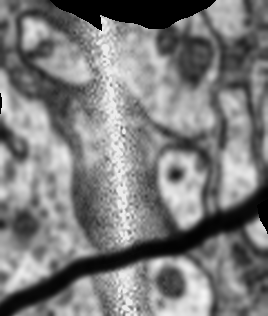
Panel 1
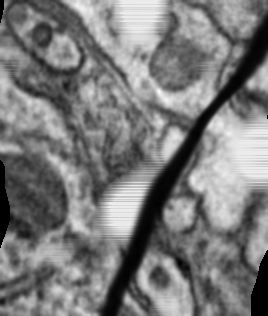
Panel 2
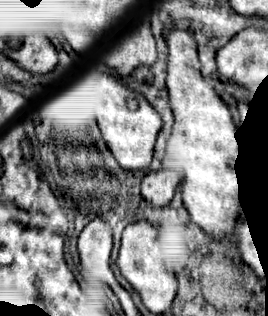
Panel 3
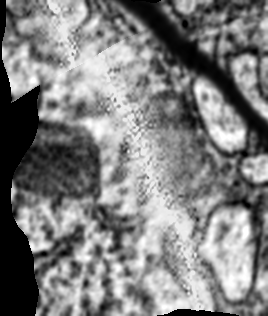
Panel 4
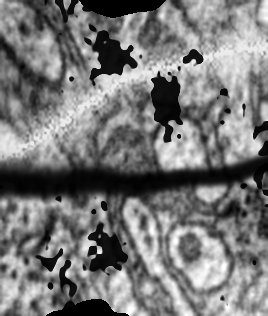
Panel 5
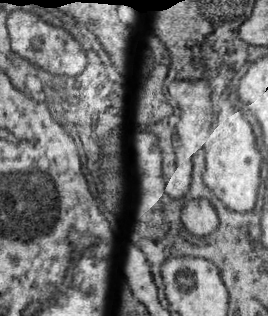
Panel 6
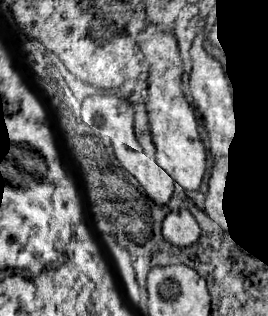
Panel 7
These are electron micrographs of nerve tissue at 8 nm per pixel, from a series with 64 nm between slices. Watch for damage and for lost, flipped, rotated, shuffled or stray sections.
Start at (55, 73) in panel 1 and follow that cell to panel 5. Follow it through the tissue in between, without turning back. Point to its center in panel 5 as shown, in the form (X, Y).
(19, 22)

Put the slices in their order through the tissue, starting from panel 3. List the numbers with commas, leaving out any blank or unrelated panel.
3, 4, 2, 5, 6, 7, 1

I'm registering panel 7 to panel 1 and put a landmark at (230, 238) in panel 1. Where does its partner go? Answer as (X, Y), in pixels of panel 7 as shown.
(224, 249)

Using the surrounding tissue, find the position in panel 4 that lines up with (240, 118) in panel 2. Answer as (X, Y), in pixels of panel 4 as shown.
(266, 108)

